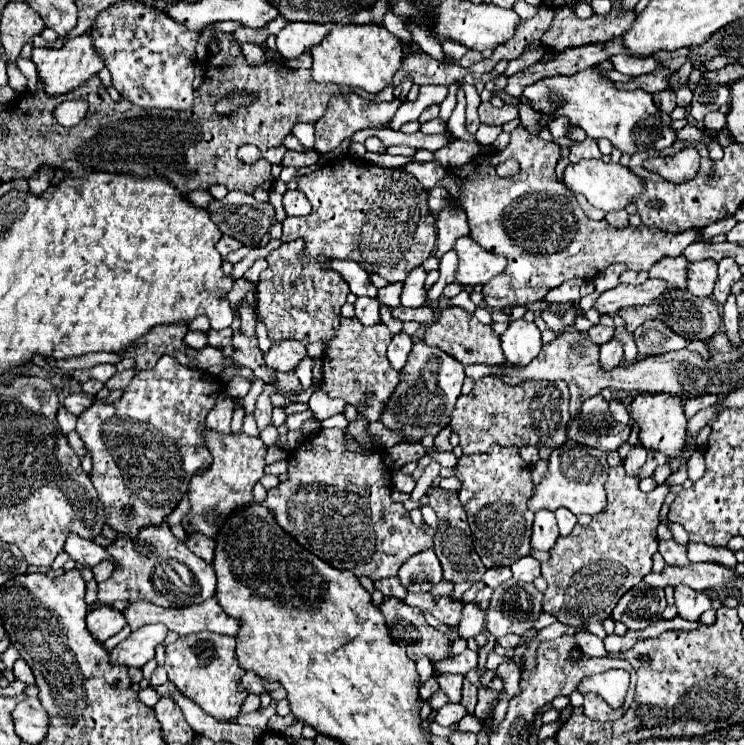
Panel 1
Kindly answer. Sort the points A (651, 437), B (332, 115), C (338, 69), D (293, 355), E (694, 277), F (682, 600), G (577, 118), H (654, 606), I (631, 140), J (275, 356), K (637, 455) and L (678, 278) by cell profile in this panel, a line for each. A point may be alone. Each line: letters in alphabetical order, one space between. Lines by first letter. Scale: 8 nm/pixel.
A
B
C
D J
E
F
G I
H
K
L

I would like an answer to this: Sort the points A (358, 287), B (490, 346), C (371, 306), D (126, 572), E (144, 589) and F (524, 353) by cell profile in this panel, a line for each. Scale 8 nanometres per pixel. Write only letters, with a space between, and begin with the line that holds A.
A
B
C
D E
F

